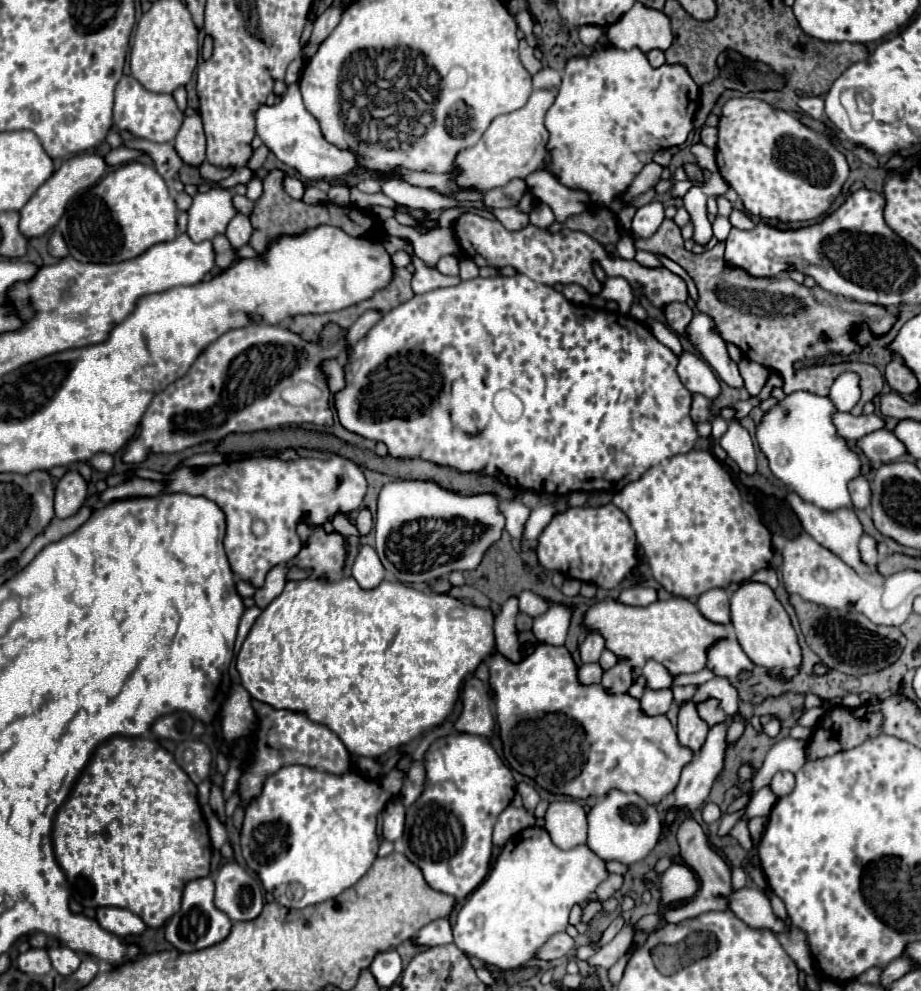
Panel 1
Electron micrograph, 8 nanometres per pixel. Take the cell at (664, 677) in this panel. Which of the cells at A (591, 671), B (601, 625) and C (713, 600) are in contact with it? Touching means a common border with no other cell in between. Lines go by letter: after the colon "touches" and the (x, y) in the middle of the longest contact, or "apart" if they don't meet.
A: apart
B: touches (656, 661)
C: apart

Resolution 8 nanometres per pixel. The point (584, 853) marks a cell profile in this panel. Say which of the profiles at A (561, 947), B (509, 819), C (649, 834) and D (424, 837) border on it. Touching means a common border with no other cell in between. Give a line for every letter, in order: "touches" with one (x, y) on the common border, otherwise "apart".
A: touches (546, 941)
B: touches (515, 834)
C: touches (594, 853)
D: touches (482, 881)

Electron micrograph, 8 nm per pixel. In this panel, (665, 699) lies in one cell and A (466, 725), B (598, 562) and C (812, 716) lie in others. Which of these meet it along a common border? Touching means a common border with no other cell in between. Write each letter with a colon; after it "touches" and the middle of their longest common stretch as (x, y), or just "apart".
A: apart
B: apart
C: apart

